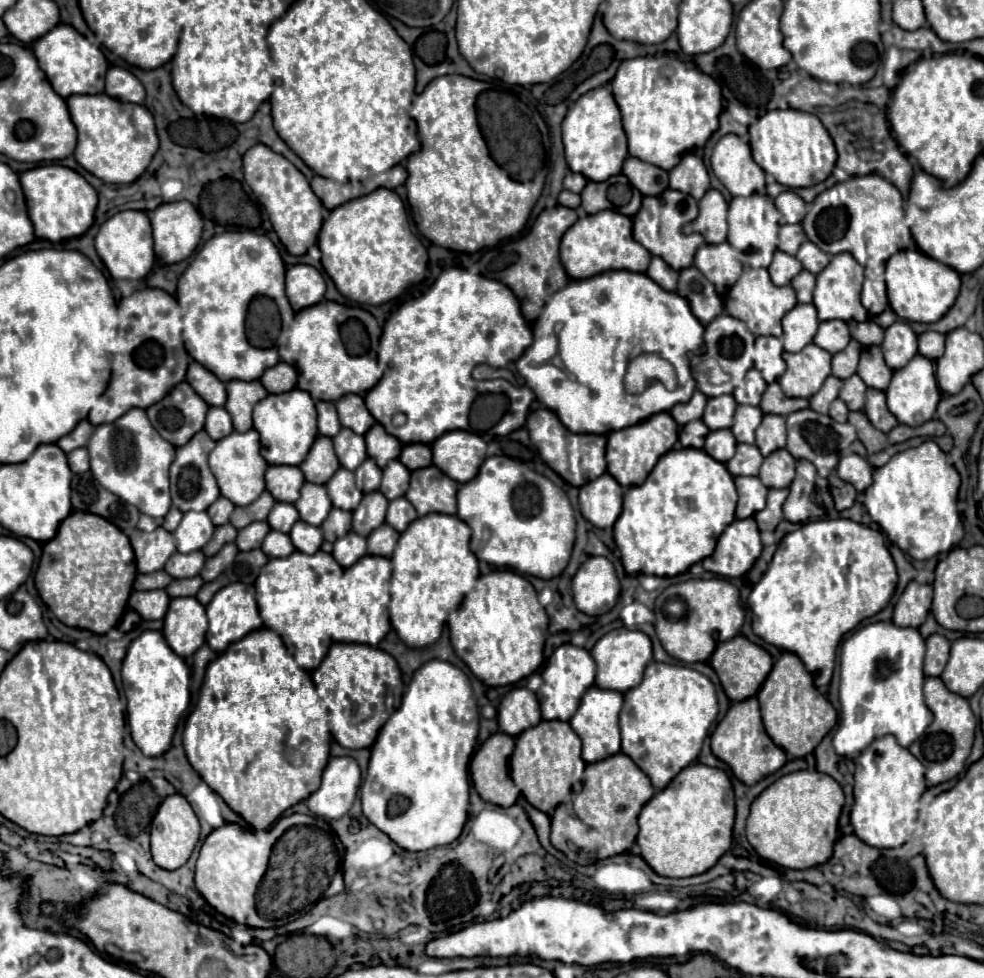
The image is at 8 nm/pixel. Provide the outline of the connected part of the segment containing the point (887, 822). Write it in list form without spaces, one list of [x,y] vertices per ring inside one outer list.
[[[895,737],[875,739],[855,761],[854,805],[851,809],[851,825],[855,835],[867,845],[887,849],[901,847],[909,839],[923,841],[925,856],[925,825],[927,814],[922,804],[932,801],[936,796],[929,792],[931,787],[925,783],[925,767],[909,749],[897,745]]]

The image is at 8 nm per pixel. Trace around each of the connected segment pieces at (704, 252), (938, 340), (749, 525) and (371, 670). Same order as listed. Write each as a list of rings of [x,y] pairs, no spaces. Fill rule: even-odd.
[[[727,241],[719,245],[701,245],[701,249],[695,253],[693,265],[701,269],[709,281],[713,281],[717,293],[721,295],[725,295],[729,291],[729,285],[733,285],[733,281],[737,281],[741,275],[741,263],[737,261],[735,251]]]
[[[925,331],[919,335],[919,353],[929,359],[939,359],[945,349],[945,335],[939,331]]]
[[[753,517],[735,519],[725,533],[721,533],[713,555],[703,559],[703,567],[721,577],[741,577],[745,575],[755,559],[761,555],[759,529]]]
[[[333,643],[323,663],[309,675],[329,709],[329,727],[335,741],[347,749],[371,747],[381,725],[389,719],[391,707],[387,699],[393,699],[393,707],[397,707],[403,695],[397,661],[389,653],[369,645]]]

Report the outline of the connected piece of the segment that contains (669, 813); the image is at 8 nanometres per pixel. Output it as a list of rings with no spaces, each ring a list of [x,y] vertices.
[[[693,763],[663,789],[657,791],[639,813],[639,835],[637,845],[641,847],[641,857],[651,865],[651,869],[663,877],[691,877],[711,869],[719,857],[731,847],[733,841],[733,821],[735,821],[735,793],[729,775],[723,769],[709,767],[703,763]]]

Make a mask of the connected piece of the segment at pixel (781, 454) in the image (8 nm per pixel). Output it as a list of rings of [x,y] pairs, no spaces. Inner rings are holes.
[[[777,449],[765,457],[761,465],[761,481],[765,487],[789,487],[795,477],[795,459],[787,449]]]

